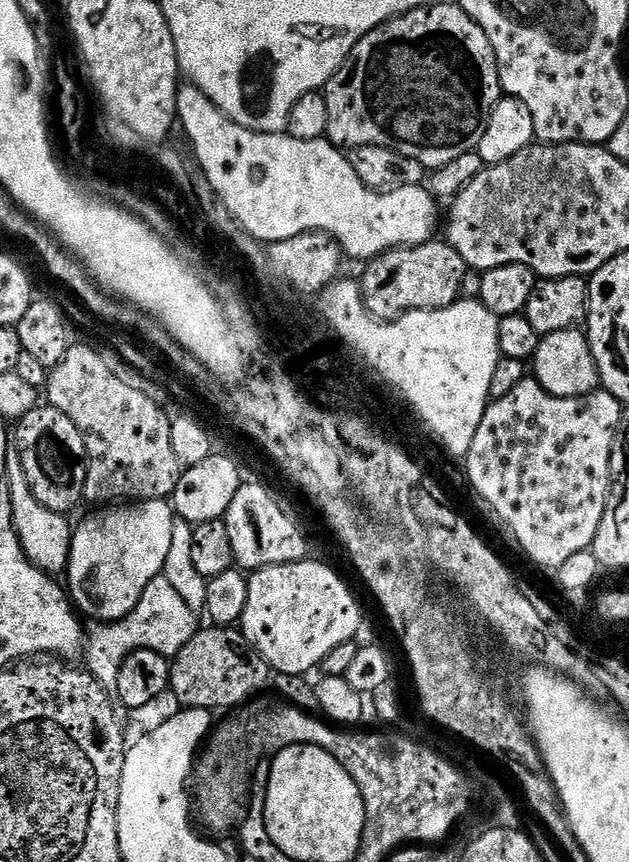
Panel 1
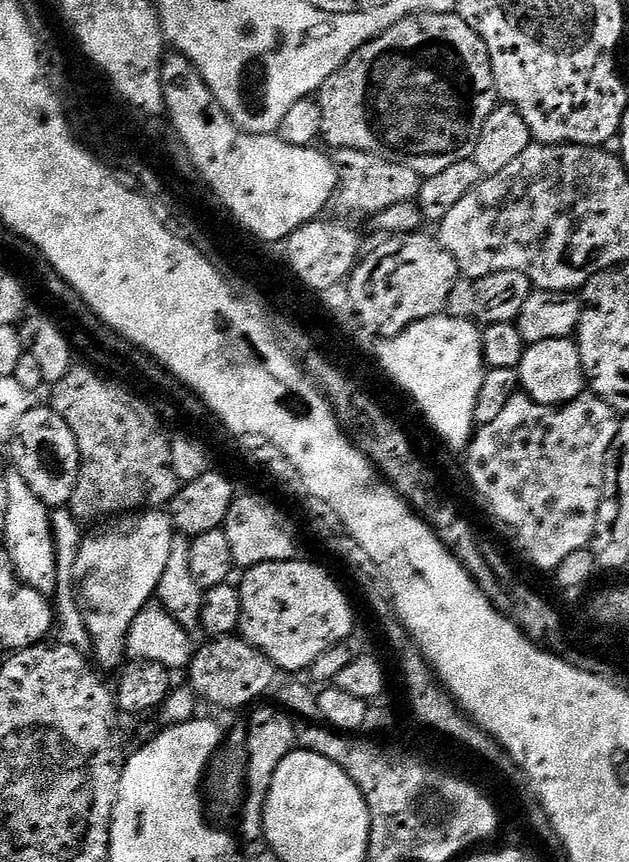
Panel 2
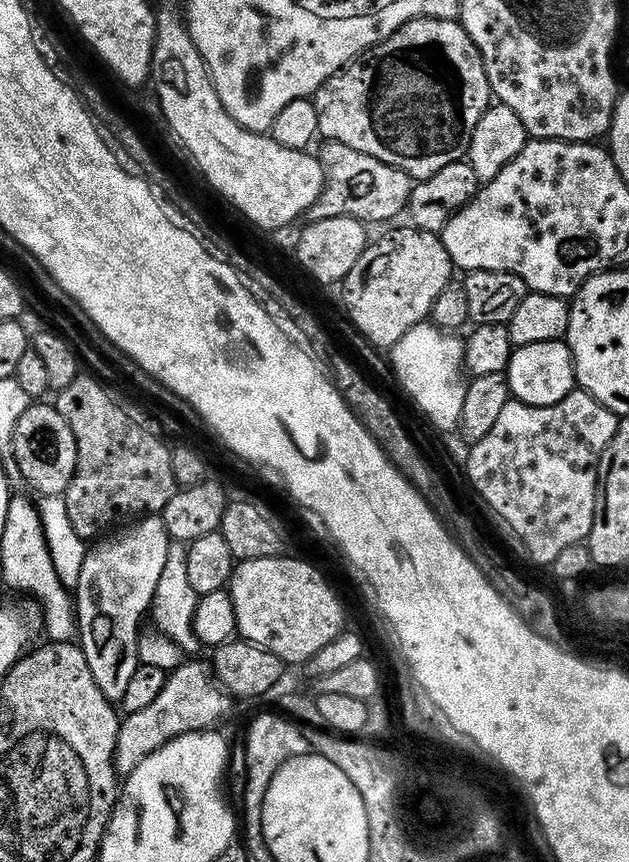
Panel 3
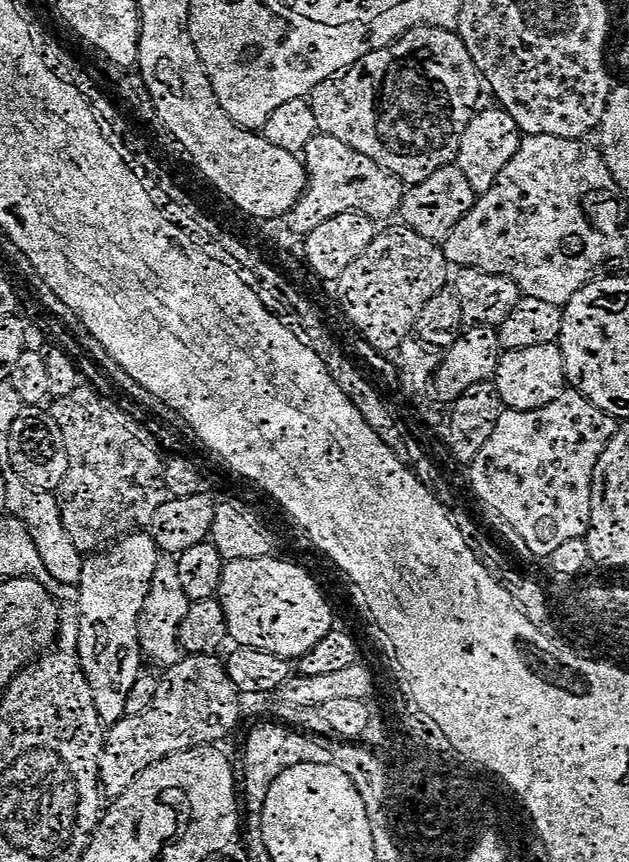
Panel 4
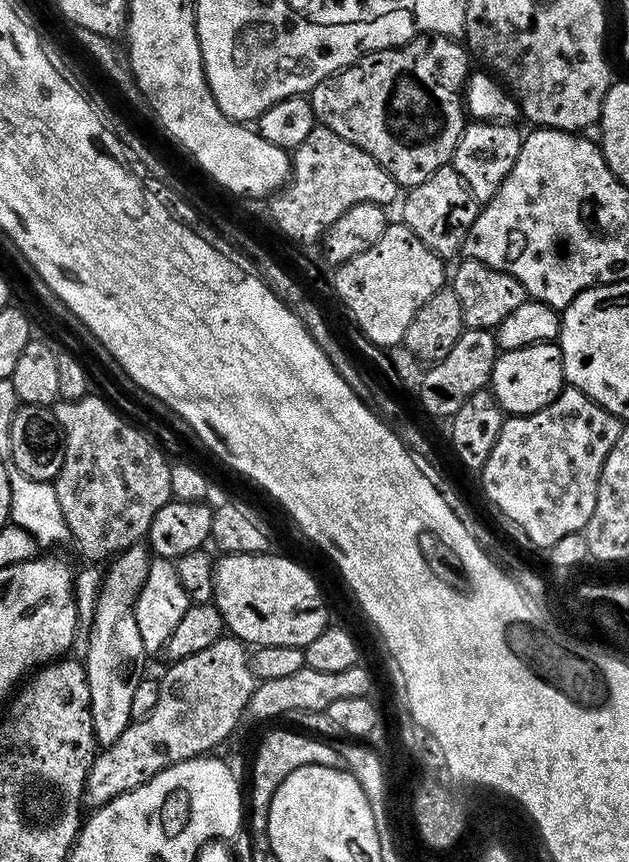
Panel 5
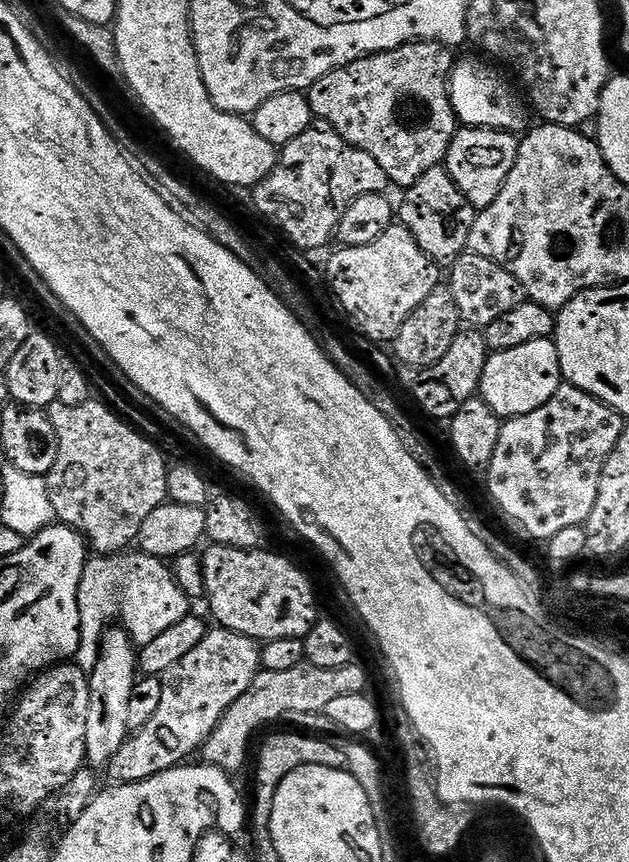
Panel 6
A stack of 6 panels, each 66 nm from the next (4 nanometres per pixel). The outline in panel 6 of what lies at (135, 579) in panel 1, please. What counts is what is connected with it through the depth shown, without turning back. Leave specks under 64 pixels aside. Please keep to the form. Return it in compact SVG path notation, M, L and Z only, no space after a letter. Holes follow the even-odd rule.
M109 627L100 644L100 661L91 669L90 710L88 711L88 758L87 763L100 768L111 765L124 741L130 735L128 715L132 690L138 683L138 648L123 627Z

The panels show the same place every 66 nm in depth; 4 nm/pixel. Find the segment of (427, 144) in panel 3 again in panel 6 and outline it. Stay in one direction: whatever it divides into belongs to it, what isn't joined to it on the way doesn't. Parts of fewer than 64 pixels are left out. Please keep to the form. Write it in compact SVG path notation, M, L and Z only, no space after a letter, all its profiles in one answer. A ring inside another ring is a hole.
M418 41L395 48L392 52L356 60L344 68L336 68L307 89L312 115L317 121L326 122L331 131L339 134L353 148L370 154L370 158L386 170L389 181L395 187L397 184L400 190L412 188L414 182L418 182L428 170L443 165L450 142L458 131L458 117L452 108L450 95L450 72L454 64L451 52L445 45Z

